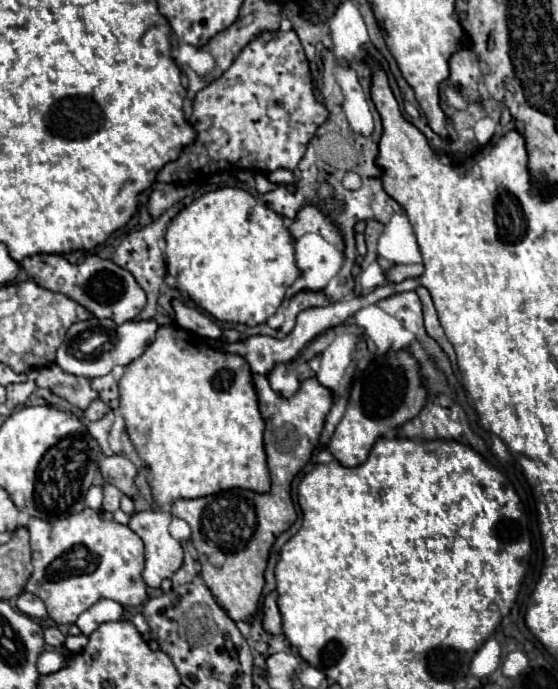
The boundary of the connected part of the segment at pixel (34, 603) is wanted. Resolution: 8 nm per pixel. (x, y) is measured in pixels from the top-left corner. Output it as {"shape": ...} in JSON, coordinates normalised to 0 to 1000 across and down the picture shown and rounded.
{"shape":[[[36,862],[32,874],[29,874],[32,885],[57,894],[57,897],[82,897],[82,880],[72,868],[65,868],[61,862]]]}

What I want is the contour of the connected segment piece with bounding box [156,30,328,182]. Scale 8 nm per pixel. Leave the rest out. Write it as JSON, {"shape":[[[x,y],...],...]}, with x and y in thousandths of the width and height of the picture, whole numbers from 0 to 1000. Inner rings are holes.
{"shape":[[[530,46],[466,49],[391,116],[351,136],[341,180],[355,197],[315,235],[301,235],[283,250],[280,261],[344,264],[355,253],[394,247],[448,247],[455,253],[484,253],[498,244],[527,247],[566,186],[584,177],[584,165],[588,160],[559,134],[556,99]],[[487,151],[509,160],[495,174],[480,168]]]}

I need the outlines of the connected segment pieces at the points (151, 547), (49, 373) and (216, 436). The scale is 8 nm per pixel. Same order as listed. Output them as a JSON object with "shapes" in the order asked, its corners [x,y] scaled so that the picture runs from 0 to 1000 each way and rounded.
{"shapes":[[[[290,740],[240,743],[229,766],[240,769],[262,792],[262,821],[254,842],[269,853],[287,853],[294,839],[305,839],[326,821],[326,792],[301,772],[308,749]]],[[[90,528],[68,540],[65,560],[93,566],[100,575],[122,581],[129,589],[147,592],[147,595],[154,589],[161,589],[165,581],[176,578],[176,572],[161,563],[161,554],[154,549],[118,543],[97,528]]],[[[294,470],[283,476],[280,493],[258,514],[222,531],[211,563],[211,601],[219,601],[226,612],[226,627],[247,662],[272,685],[269,711],[280,737],[319,723],[362,723],[412,708],[452,711],[462,717],[484,711],[484,688],[470,642],[477,612],[462,595],[448,531],[434,517],[376,505],[358,488],[319,476],[315,470]]]]}

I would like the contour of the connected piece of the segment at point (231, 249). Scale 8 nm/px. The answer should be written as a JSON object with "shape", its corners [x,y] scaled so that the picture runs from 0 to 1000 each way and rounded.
{"shape":[[[400,271],[362,282],[355,290],[323,305],[297,334],[297,386],[315,403],[315,418],[333,424],[355,447],[380,456],[394,467],[423,467],[441,473],[473,470],[509,435],[513,421],[534,403],[527,380],[527,345],[495,311],[466,287],[430,271]]]}

